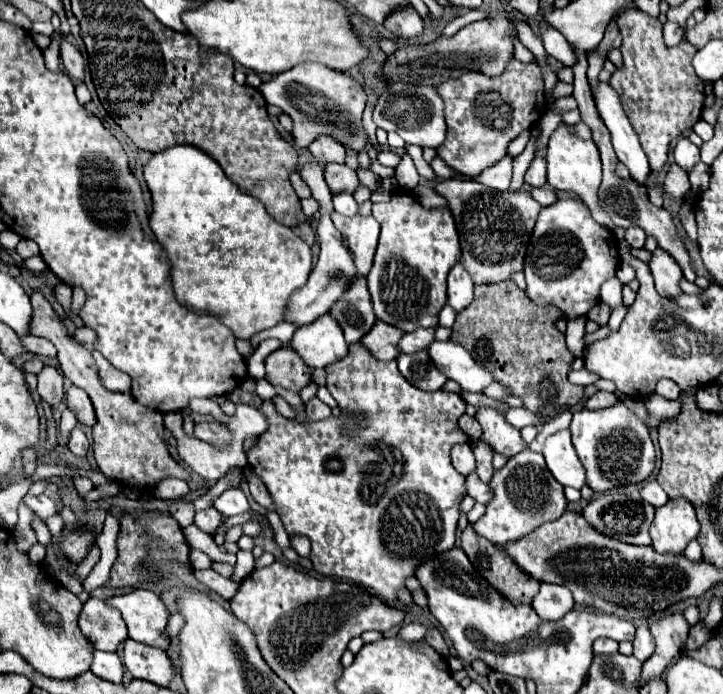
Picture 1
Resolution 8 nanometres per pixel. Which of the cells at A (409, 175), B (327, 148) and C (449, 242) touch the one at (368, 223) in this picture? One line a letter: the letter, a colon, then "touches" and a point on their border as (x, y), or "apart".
A: apart
B: apart
C: touches (377, 243)

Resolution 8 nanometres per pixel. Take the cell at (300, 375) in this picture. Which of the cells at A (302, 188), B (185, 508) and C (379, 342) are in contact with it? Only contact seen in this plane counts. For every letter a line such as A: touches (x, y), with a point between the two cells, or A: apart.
A: apart
B: apart
C: apart

